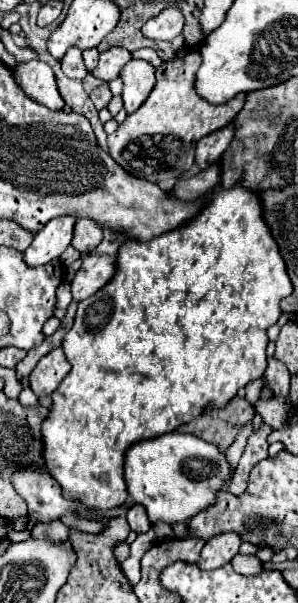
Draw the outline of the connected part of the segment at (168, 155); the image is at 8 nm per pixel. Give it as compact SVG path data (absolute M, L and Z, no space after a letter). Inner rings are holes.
M188 53L184 59L164 61L156 69L156 85L146 103L142 103L136 113L128 115L112 135L108 135L108 153L112 159L130 175L148 179L164 191L170 191L194 165L196 141L230 125L246 99L244 95L236 95L232 103L220 107L204 103L194 91L196 67L200 67L200 53Z

